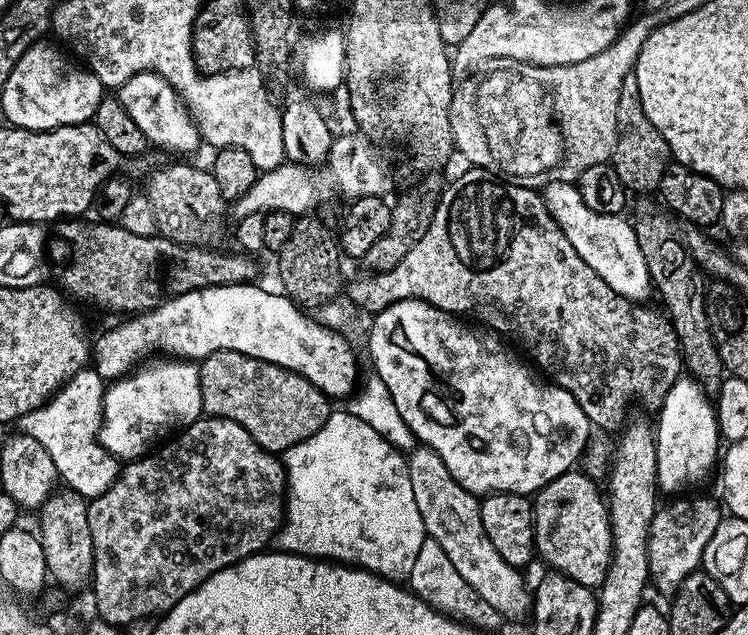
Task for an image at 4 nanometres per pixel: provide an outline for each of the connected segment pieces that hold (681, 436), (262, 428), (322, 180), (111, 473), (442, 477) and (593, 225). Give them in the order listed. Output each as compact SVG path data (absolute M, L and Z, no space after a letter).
M677 378L676 381L672 383L670 386L670 390L666 394L662 403L660 403L660 407L658 409L658 415L660 417L657 420L654 420L654 435L656 437L656 482L661 493L664 492L676 492L672 494L684 494L687 488L692 488L695 484L700 484L704 479L707 478L708 475L712 472L712 467L717 467L718 457L722 452L722 437L720 435L720 431L718 430L718 422L716 421L716 409L714 407L713 401L704 393L703 388L700 387L699 384L696 383L695 380L691 378Z
M222 350L199 361L204 412L238 422L268 452L283 454L290 446L310 438L326 422L329 397L305 376L265 360L255 360L234 350Z
M361 134L354 136L337 135L333 139L328 158L317 167L285 162L268 172L257 175L254 186L246 189L231 205L233 217L259 216L269 212L288 212L294 218L315 213L323 200L328 200L337 192L348 196L349 201L363 196L384 196L392 188L392 176L384 165L384 160L375 152L371 140Z
M85 366L39 408L18 420L19 426L24 427L23 435L33 436L42 444L42 450L54 458L57 477L85 498L102 494L120 475L117 457L111 456L98 439L105 391L105 381L100 379L95 367Z
M417 446L407 453L406 459L410 486L414 486L414 502L418 502L418 514L422 514L425 533L442 546L451 565L482 596L483 601L500 611L505 618L527 617L530 612L530 588L520 577L523 576L521 569L510 566L510 562L494 550L490 538L486 538L486 530L482 530L480 500L454 479L450 470L446 470L446 462L442 462L433 448Z
M553 179L542 188L542 199L548 212L556 219L556 225L566 234L570 246L606 282L606 286L616 289L619 296L633 302L644 302L650 296L650 281L646 258L642 258L642 250L638 246L635 227L623 219L623 215L598 213L590 209L583 201L581 189L575 183Z

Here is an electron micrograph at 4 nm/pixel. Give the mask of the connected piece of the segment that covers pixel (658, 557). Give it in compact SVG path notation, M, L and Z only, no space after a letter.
M706 496L684 499L688 498L676 498L668 506L659 507L648 526L649 577L666 596L673 595L681 582L701 567L705 548L722 519L718 500Z

